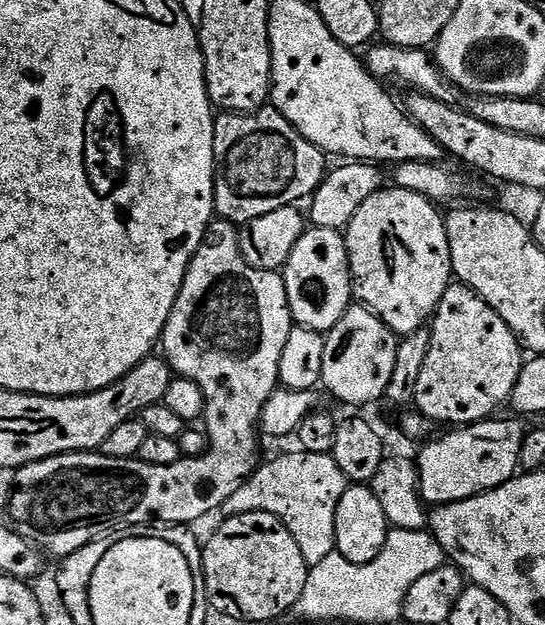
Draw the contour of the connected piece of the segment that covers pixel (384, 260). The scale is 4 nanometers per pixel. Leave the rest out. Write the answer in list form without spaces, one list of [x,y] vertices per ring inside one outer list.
[[[392,186],[391,191],[381,189],[373,197],[369,197],[369,201],[365,201],[365,205],[361,205],[361,209],[357,209],[357,213],[351,219],[345,228],[345,238],[347,240],[347,260],[351,262],[351,282],[353,284],[353,295],[362,306],[374,314],[384,322],[389,329],[399,337],[413,333],[419,327],[424,326],[434,316],[435,309],[438,307],[441,297],[445,293],[445,289],[453,281],[453,272],[451,270],[451,254],[449,253],[449,237],[447,236],[447,225],[444,216],[441,214],[440,208],[436,206],[430,199],[426,199],[423,195],[418,195],[412,191],[406,191],[400,187]]]

